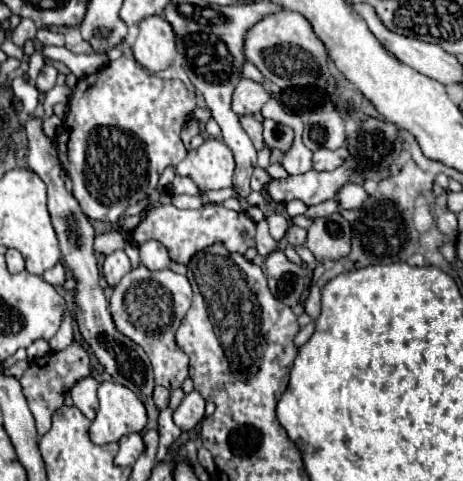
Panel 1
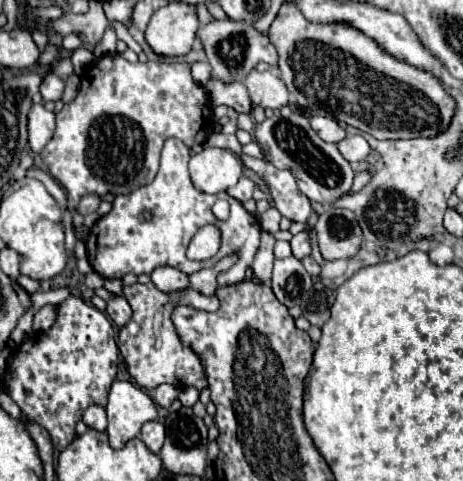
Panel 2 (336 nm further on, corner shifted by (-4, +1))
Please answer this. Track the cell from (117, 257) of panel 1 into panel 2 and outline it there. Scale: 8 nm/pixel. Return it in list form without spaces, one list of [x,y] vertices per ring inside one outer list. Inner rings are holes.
[[[114,296],[110,302],[108,302],[108,310],[106,314],[112,318],[112,322],[122,328],[128,324],[130,316],[132,316],[132,308],[128,304],[128,300],[124,296]]]

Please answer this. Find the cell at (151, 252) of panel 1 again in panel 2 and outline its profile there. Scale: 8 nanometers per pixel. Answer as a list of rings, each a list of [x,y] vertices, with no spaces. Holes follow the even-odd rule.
[[[160,266],[156,268],[152,274],[150,274],[154,286],[162,292],[178,292],[178,290],[184,290],[184,288],[190,288],[190,282],[188,282],[188,276],[172,266]]]

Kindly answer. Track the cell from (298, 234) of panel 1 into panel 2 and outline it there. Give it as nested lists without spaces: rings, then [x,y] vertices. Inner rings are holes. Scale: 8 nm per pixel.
[[[306,230],[300,232],[300,234],[296,234],[296,236],[292,236],[290,244],[292,244],[292,256],[294,258],[302,260],[304,256],[310,256],[310,238],[308,238]]]

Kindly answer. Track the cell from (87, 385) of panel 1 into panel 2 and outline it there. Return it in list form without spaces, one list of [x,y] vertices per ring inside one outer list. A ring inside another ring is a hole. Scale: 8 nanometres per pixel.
[[[90,406],[86,412],[84,412],[84,424],[88,428],[94,428],[98,432],[104,432],[106,430],[106,412],[102,406]]]

